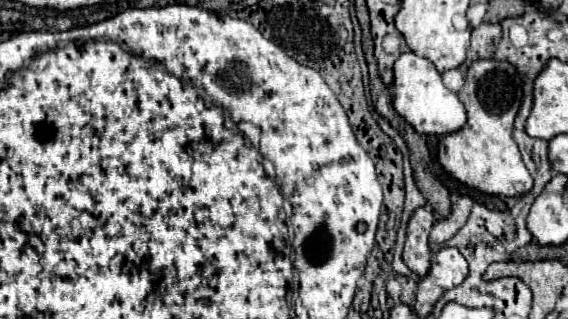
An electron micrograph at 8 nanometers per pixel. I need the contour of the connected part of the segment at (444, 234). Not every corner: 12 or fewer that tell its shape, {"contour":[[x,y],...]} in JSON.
{"contour":[[459,197],[433,225],[429,239],[443,245],[467,223],[473,199]]}

